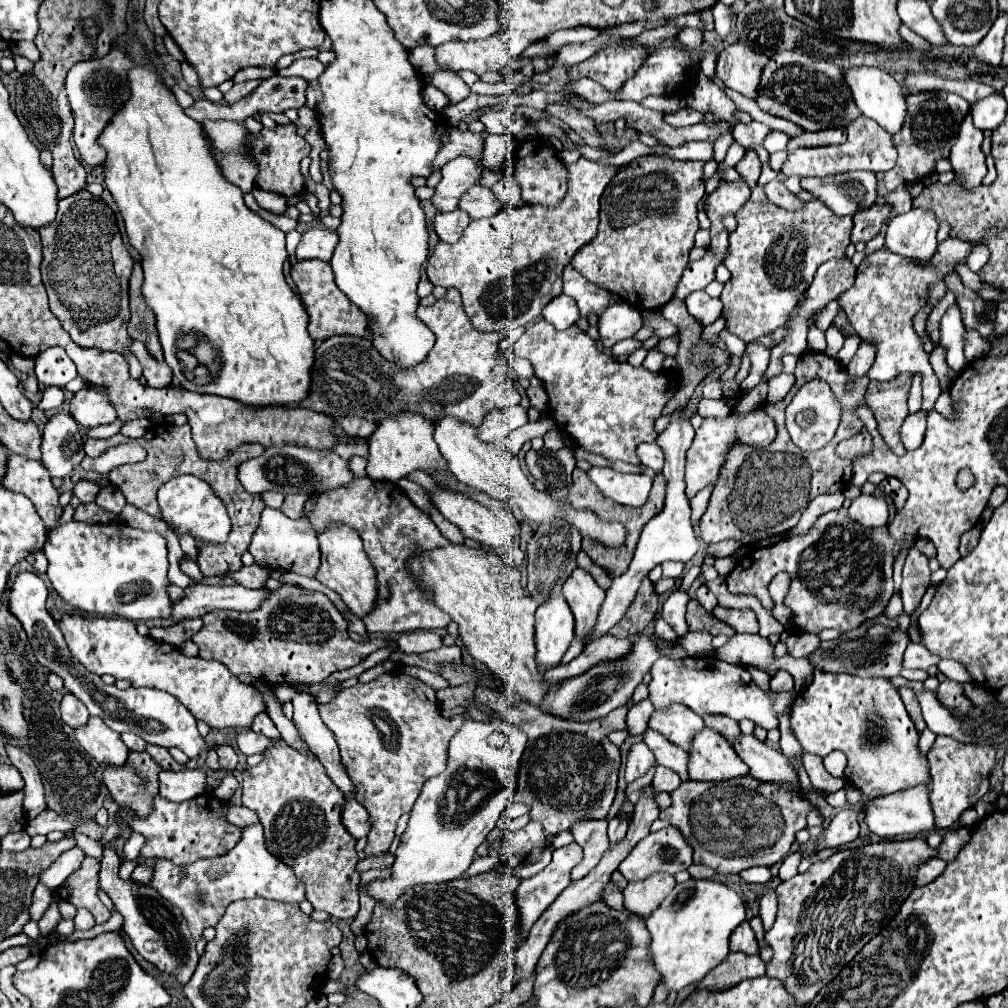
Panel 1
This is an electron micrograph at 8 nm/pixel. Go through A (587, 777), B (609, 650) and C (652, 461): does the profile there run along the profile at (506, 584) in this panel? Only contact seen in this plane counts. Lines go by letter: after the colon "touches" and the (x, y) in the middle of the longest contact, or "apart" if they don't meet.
A: touches (530, 703)
B: touches (546, 678)
C: apart

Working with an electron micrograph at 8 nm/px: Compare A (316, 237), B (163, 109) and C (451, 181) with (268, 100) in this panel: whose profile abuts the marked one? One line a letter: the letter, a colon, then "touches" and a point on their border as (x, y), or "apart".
A: apart
B: touches (192, 119)
C: apart

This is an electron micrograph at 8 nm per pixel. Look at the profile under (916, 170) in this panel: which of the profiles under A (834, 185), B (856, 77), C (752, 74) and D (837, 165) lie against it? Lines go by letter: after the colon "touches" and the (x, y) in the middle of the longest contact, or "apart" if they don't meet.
A: touches (877, 184)
B: touches (905, 117)
C: apart
D: touches (897, 157)

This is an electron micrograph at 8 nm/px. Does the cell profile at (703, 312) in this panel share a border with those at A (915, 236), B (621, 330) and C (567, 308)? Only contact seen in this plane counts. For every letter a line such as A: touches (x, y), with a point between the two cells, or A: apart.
A: apart
B: apart
C: apart

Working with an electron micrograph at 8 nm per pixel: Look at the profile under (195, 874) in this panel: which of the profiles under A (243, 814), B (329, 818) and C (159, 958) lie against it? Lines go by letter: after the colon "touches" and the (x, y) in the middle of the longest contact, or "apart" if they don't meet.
A: touches (250, 824)
B: touches (282, 860)
C: touches (176, 907)

